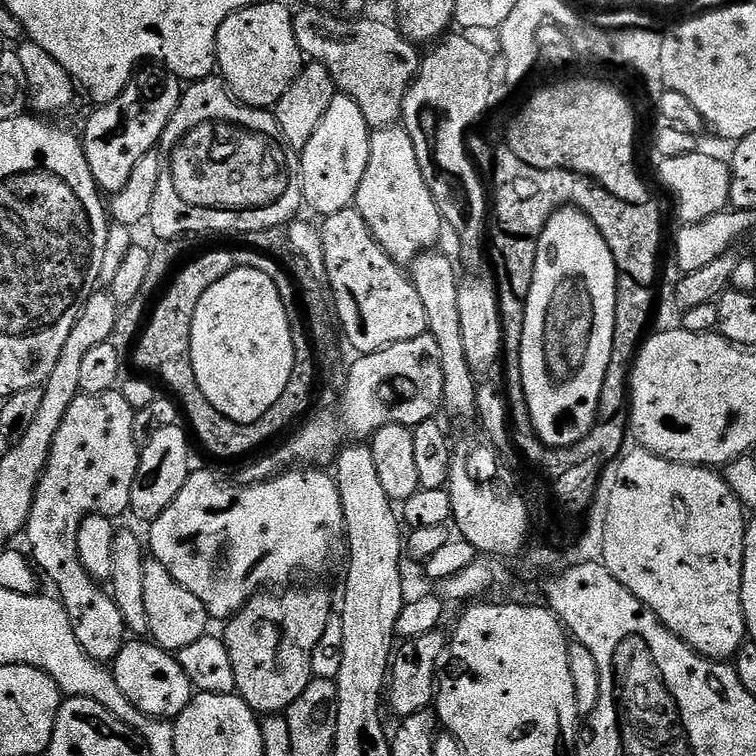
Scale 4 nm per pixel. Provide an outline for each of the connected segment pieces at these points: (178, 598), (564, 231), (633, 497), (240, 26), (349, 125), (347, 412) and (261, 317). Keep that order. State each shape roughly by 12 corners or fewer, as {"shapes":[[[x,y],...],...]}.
{"shapes":[[[144,561],[148,636],[178,654],[209,635],[206,606]],[[574,207],[536,240],[522,390],[536,437],[598,424],[618,269]],[[633,447],[603,565],[682,642],[746,643],[746,509]],[[293,9],[232,12],[216,35],[227,89],[275,109],[306,57]],[[338,94],[300,151],[304,204],[353,207],[373,129]],[[425,334],[356,359],[340,417],[310,421],[243,483],[331,465],[349,438],[413,429],[444,403]],[[262,270],[214,282],[190,334],[210,406],[252,424],[294,370]]]}

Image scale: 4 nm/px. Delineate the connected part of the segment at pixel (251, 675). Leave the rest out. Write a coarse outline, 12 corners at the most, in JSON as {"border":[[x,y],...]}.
{"border":[[324,588],[260,590],[223,625],[236,692],[284,714],[314,679]]}

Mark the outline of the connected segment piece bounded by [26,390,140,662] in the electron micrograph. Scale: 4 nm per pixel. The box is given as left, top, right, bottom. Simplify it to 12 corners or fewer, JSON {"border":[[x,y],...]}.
{"border":[[74,398],[26,537],[74,638],[101,662],[122,610],[78,558],[87,516],[130,509],[137,409]]}

